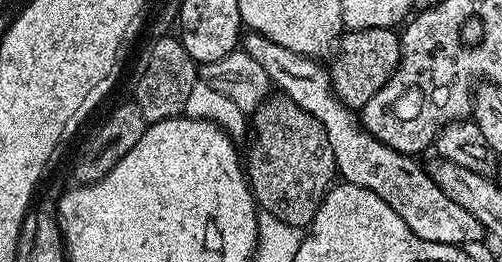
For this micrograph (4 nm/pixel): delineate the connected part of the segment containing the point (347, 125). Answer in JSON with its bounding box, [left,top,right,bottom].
[244,31,483,246]

